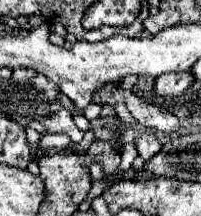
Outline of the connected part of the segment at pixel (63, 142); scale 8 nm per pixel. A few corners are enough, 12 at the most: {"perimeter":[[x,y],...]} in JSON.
{"perimeter":[[47,134],[40,140],[34,161],[39,161],[41,149],[67,148],[67,134]]}

